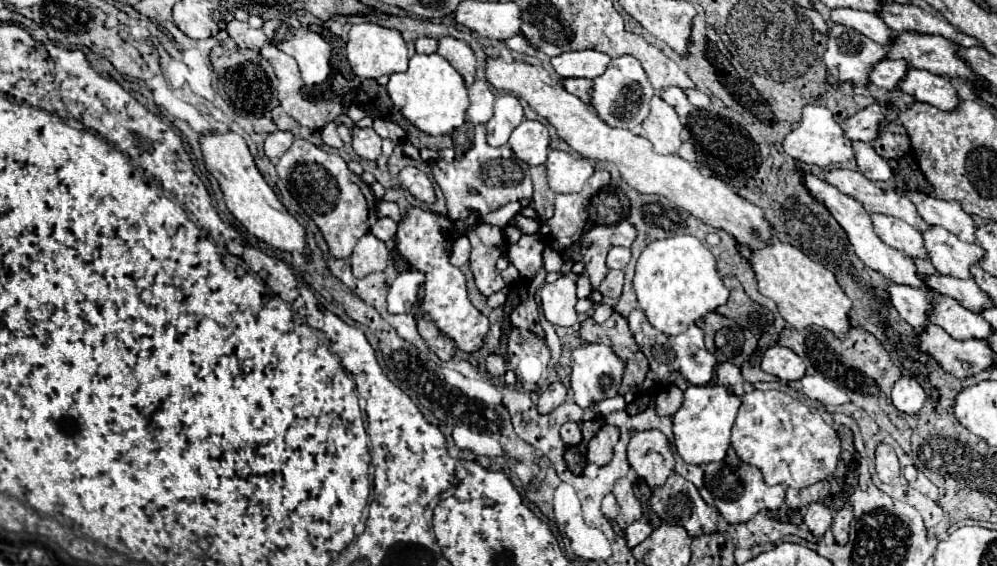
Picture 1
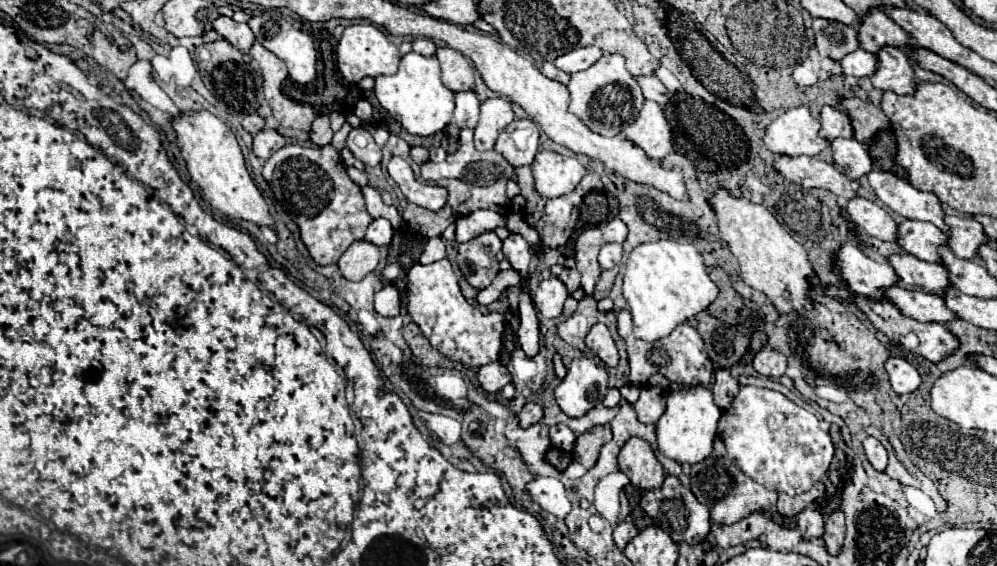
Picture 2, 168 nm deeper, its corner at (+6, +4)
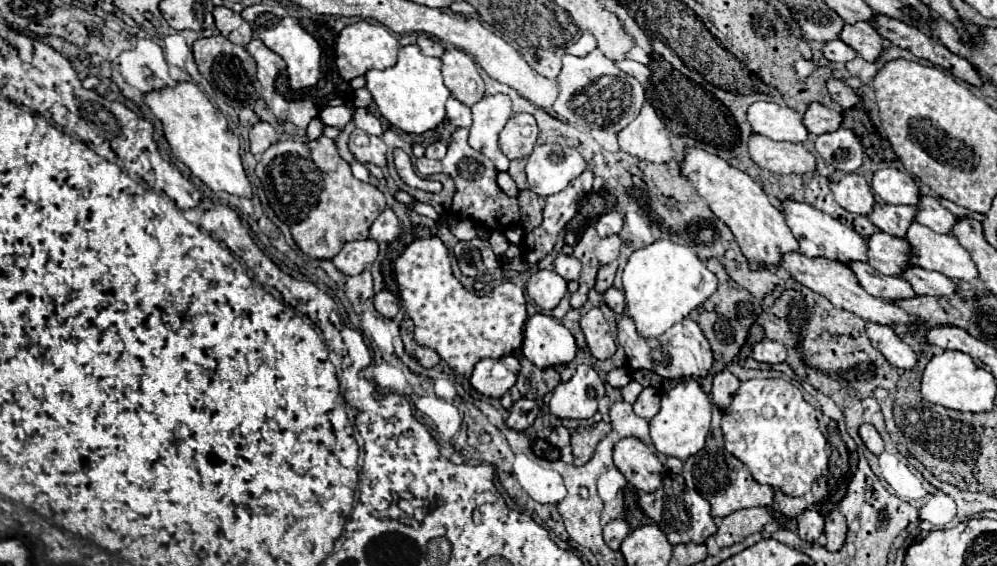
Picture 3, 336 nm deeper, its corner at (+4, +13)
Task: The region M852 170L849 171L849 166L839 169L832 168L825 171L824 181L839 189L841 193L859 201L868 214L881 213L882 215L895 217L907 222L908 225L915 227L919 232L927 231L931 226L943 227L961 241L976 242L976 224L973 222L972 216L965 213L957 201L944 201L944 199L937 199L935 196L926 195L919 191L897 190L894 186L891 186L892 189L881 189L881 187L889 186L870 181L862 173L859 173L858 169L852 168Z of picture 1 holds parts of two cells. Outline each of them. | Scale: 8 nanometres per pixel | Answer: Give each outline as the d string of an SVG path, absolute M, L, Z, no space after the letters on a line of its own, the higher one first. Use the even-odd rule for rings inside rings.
M849 166L839 169L832 168L829 171L825 171L824 181L839 189L841 193L845 193L845 195L849 195L849 197L853 197L853 199L859 201L868 214L881 213L882 215L895 217L896 219L907 222L908 225L915 227L919 232L927 231L927 229L931 228L932 225L927 224L927 222L923 221L923 218L919 216L912 201L909 200L908 197L899 194L896 187L891 186L892 189L881 189L881 187L889 186L883 186L870 181L870 179L867 179L862 173L859 173L858 169L852 168L852 170L853 171L849 171Z
M898 190L898 193L912 201L919 216L927 224L943 227L961 241L976 242L976 224L972 216L965 213L957 201L944 201L944 199L937 199L935 196L919 191Z

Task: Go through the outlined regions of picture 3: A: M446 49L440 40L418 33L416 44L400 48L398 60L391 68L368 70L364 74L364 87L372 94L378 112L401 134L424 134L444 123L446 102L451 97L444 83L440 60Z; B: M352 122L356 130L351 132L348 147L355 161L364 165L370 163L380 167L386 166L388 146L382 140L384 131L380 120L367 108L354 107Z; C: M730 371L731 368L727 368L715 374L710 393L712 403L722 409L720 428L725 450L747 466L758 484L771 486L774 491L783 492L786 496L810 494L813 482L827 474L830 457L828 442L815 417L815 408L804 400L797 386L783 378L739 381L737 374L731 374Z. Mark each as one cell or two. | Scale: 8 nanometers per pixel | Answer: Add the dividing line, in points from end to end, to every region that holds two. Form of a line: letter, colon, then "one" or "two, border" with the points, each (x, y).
A: two, border (416, 43), (423, 54), (435, 56), (439, 59)
B: two, border (356, 128), (359, 127), (368, 133), (381, 137)
C: two, border (740, 381), (730, 403), (724, 411)

